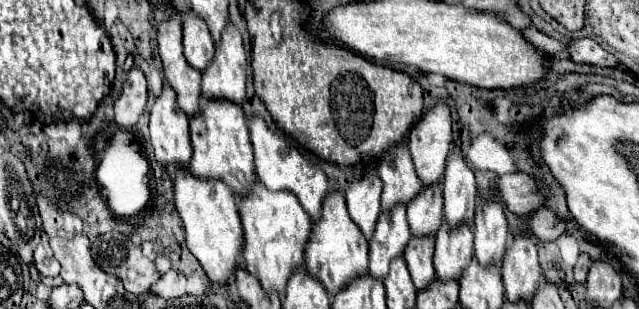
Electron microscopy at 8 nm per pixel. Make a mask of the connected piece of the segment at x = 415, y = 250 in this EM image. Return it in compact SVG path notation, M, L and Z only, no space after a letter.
M411 236L409 244L405 246L403 258L409 266L409 272L417 290L425 288L435 278L433 236Z

